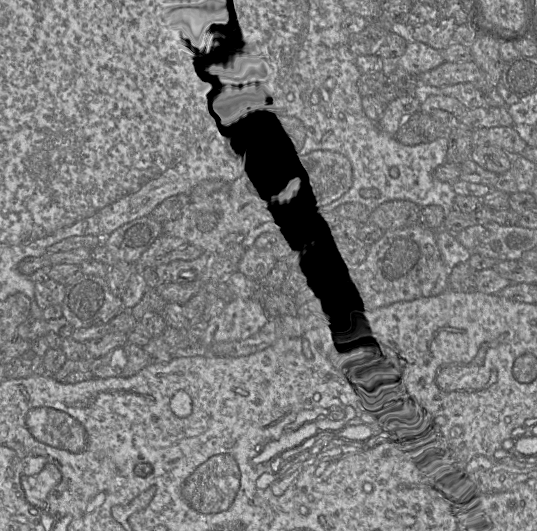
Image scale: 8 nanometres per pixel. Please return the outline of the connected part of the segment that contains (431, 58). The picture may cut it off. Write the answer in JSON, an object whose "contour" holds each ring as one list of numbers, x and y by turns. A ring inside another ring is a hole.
{"contour":[[412,40,399,58,397,65,414,75,432,70,445,62,442,51,425,43]]}

